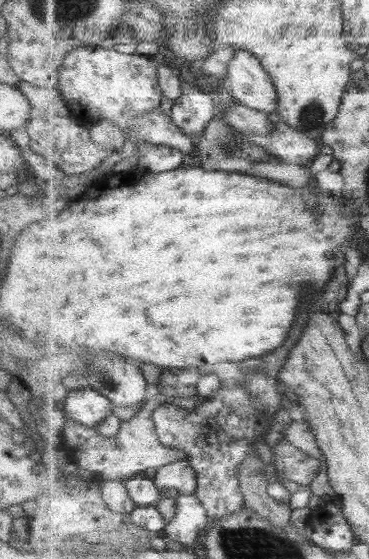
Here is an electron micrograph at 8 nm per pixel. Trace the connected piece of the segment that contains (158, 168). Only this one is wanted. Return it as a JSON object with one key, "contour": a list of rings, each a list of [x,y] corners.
{"contour":[[[138,143],[136,145],[140,155],[138,165],[146,167],[154,173],[162,173],[178,169],[184,163],[184,153],[180,150],[168,149],[164,145],[152,143]]]}

